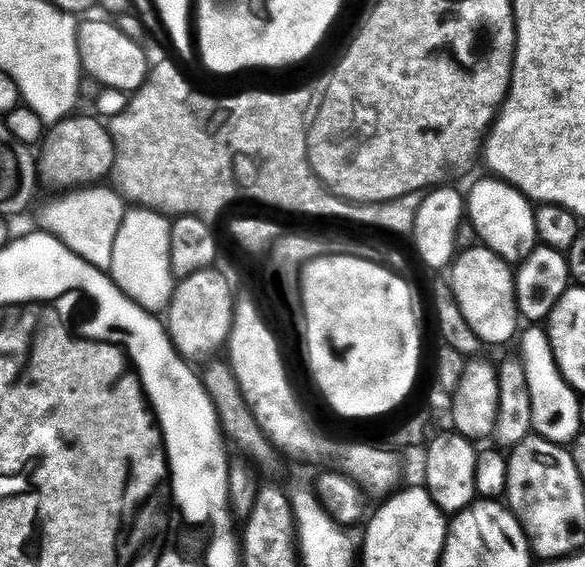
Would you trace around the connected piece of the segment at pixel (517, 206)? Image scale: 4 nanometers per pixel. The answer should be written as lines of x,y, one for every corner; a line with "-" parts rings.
488,179
489,181
477,181
473,190
467,193
467,221
473,224
477,237
484,248
489,249
495,255
499,255
510,265
516,267
531,255
531,251
537,248
537,228
535,227
535,215
537,210
534,202
506,181
500,179

